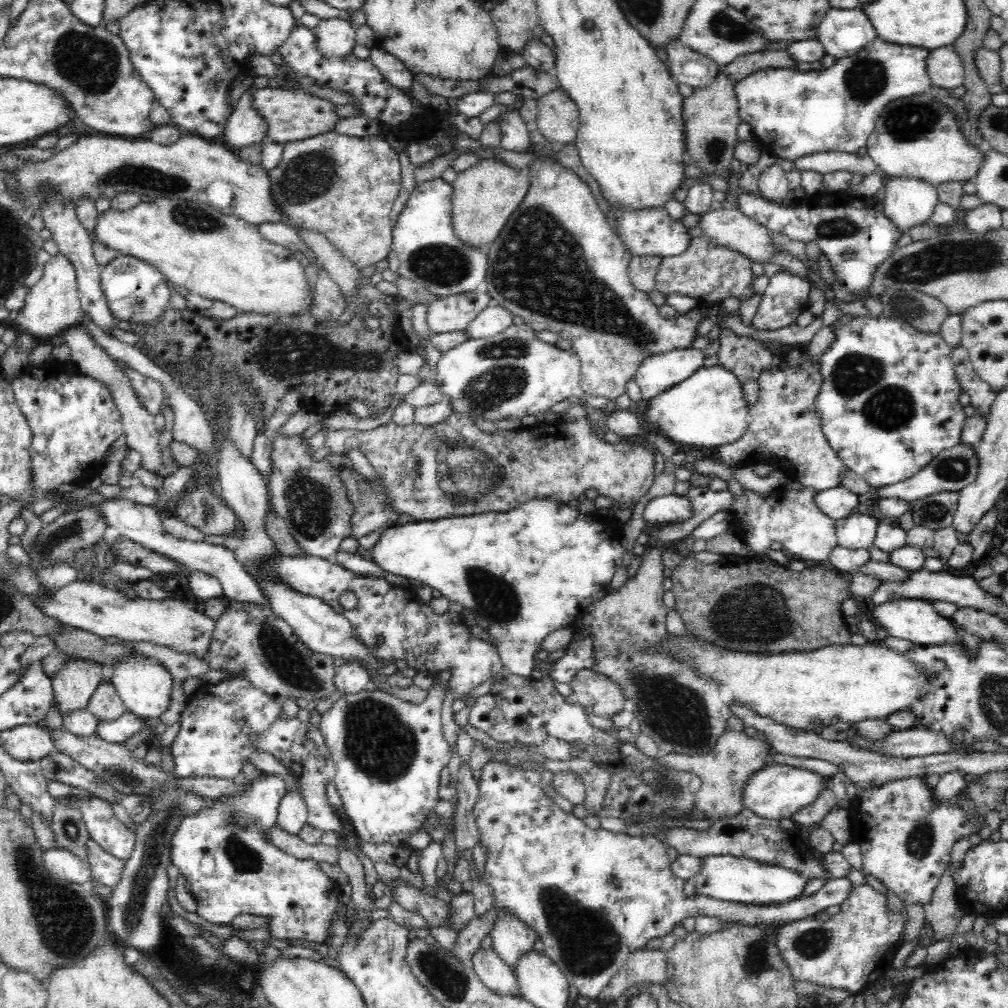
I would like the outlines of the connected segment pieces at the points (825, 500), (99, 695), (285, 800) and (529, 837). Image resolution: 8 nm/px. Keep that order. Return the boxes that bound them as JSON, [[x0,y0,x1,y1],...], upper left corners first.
[[812,485,859,521],[88,683,126,724],[276,790,308,835],[449,763,852,998]]

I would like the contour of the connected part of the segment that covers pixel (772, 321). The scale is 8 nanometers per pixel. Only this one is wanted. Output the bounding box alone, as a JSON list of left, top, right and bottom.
[752,268,810,330]

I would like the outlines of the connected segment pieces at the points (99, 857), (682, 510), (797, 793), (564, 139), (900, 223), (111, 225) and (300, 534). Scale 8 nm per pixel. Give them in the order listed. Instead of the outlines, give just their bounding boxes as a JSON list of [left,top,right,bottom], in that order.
[[86,839,126,889],[643,495,694,525],[742,761,830,820],[535,88,579,147],[882,177,938,235],[92,197,313,316],[266,433,352,559]]

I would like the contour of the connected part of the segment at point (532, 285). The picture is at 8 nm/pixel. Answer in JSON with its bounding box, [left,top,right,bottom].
[486,150,705,400]

